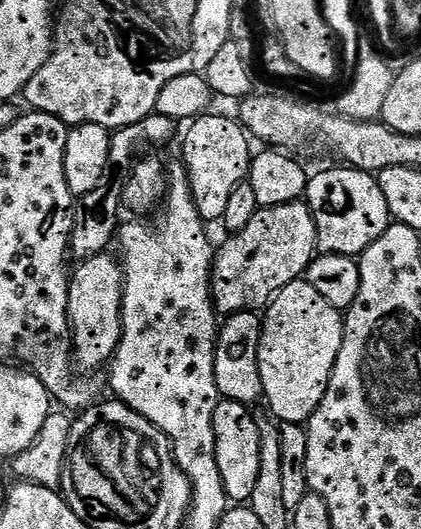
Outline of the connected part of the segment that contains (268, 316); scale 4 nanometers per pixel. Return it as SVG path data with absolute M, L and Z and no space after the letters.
M305 278L293 280L274 295L262 316L262 337L258 351L258 373L262 383L264 404L267 404L269 415L282 424L305 425L312 418L316 406L324 402L332 370L342 345L342 326L344 316L339 309L322 297Z

